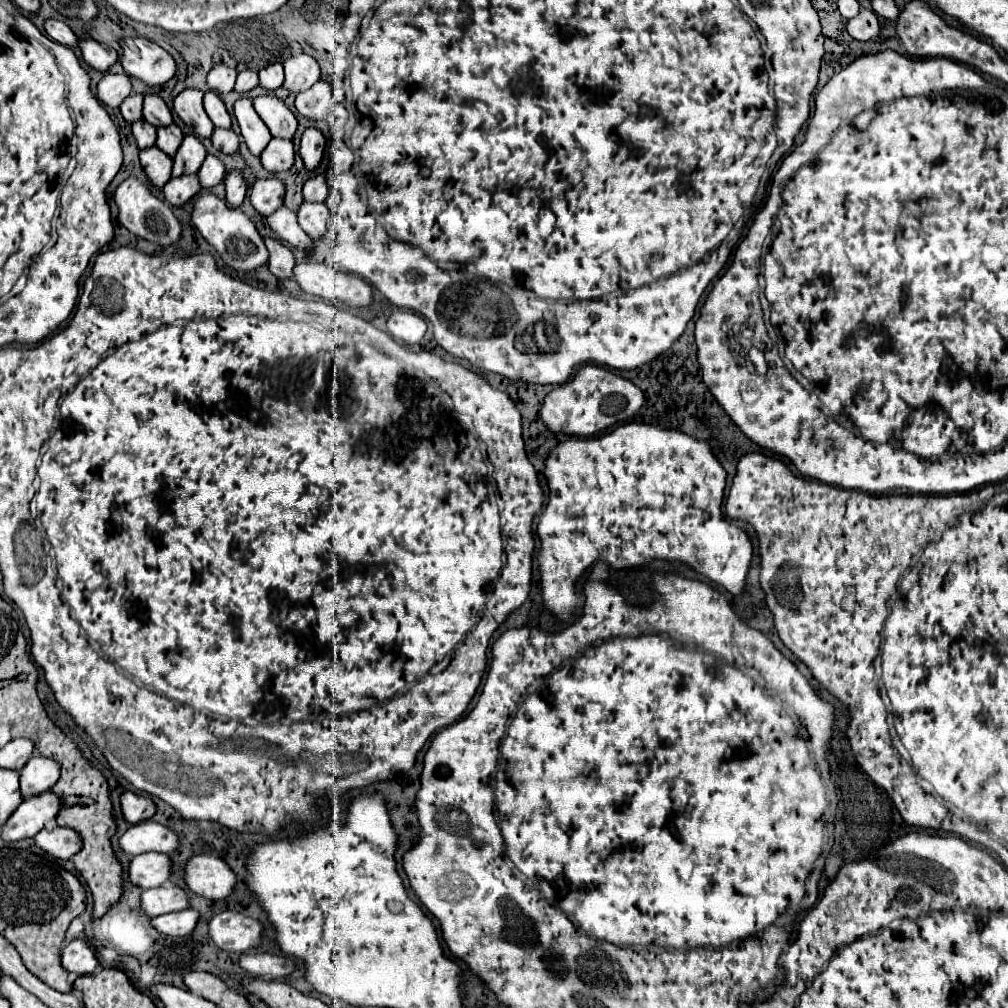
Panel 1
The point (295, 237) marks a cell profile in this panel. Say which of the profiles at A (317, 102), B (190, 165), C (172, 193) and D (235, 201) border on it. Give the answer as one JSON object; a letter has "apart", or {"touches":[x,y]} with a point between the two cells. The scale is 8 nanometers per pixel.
{"A":"apart","B":"apart","C":"apart","D":"apart"}

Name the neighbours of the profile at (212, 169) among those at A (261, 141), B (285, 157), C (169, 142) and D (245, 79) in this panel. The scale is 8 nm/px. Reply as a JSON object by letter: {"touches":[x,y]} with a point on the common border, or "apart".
{"A":"apart","B":"apart","C":"apart","D":"apart"}

